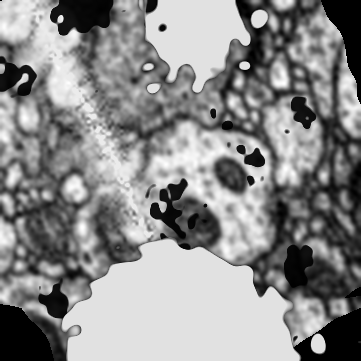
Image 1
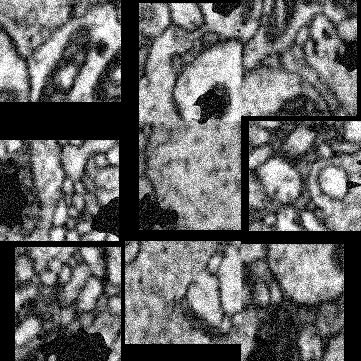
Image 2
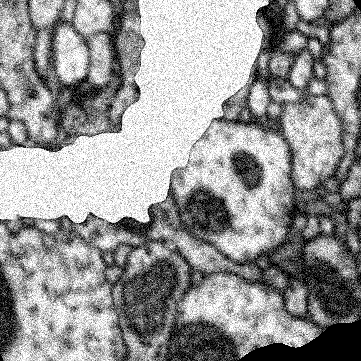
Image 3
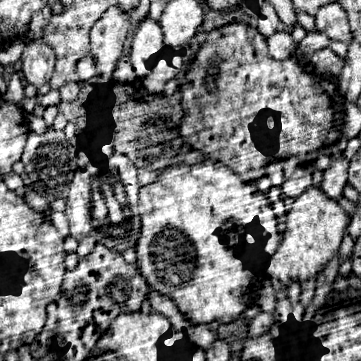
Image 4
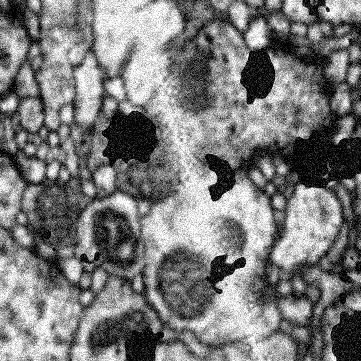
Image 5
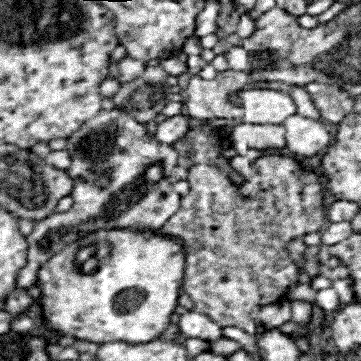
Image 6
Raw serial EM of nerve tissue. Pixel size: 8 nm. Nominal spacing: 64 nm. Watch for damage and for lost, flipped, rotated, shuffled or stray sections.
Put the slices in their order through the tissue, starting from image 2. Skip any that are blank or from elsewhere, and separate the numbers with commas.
2, 6, 3, 1, 4, 5

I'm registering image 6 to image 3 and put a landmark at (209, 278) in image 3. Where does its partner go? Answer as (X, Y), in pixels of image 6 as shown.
(26, 240)

